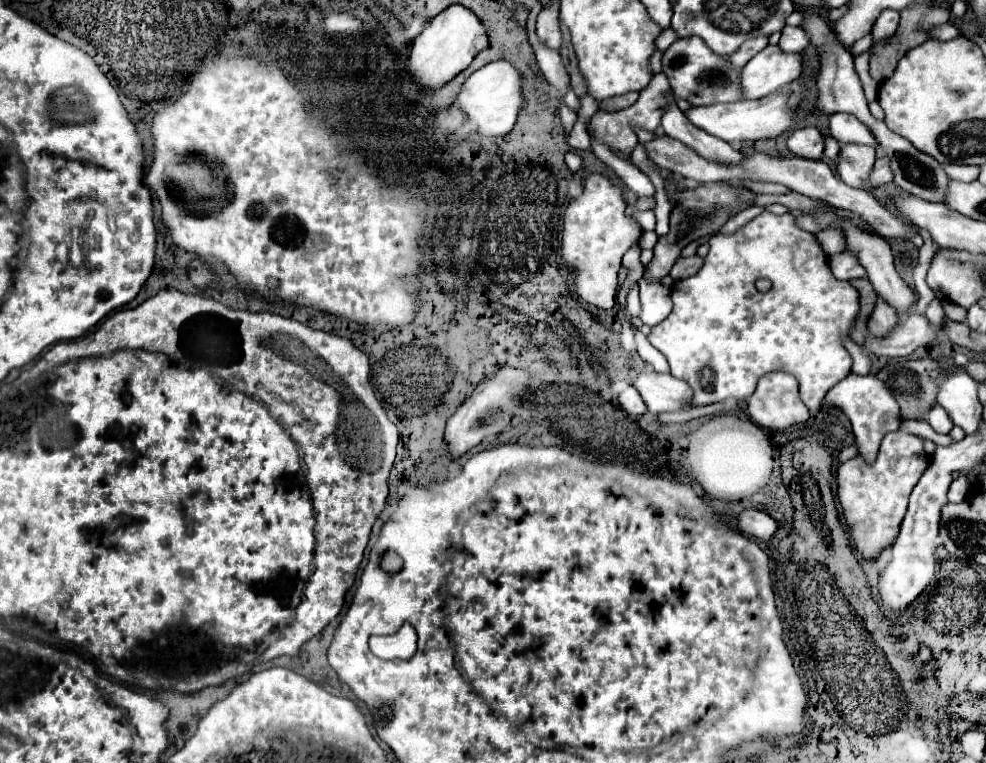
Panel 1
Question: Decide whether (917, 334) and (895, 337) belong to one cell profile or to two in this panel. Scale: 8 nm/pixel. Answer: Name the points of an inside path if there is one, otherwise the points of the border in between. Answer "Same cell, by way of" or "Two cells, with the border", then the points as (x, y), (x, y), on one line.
Same cell, by way of (906, 337)

